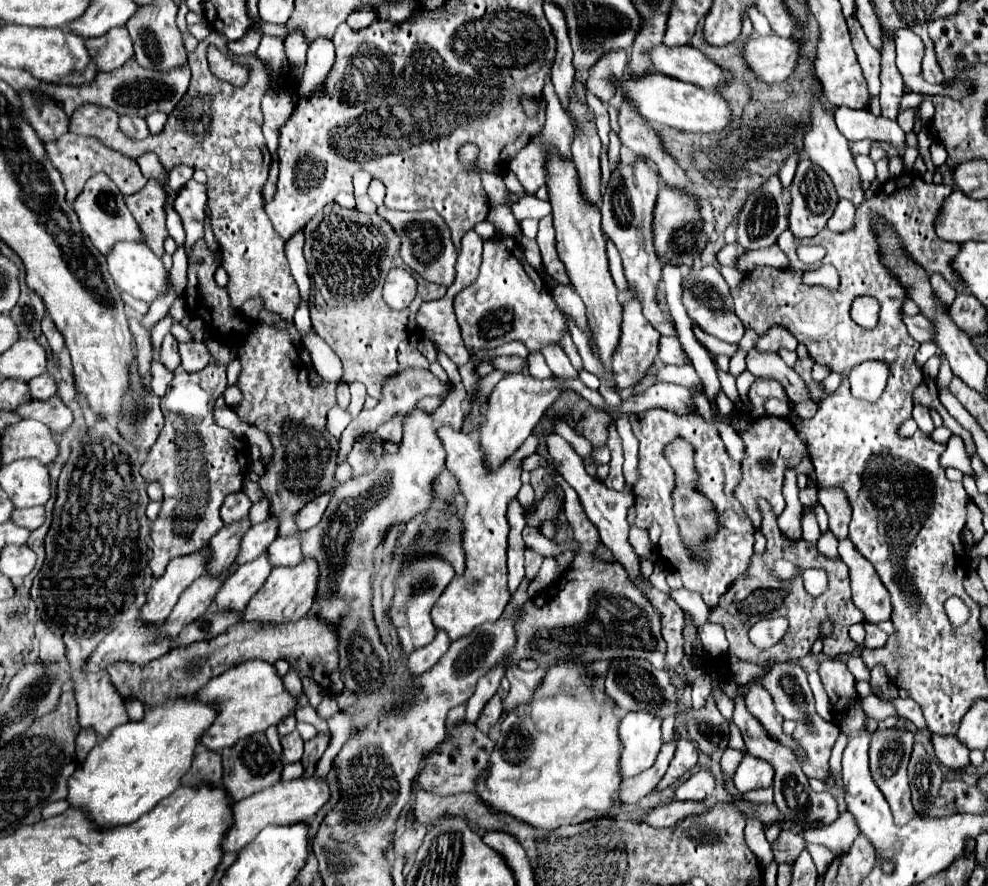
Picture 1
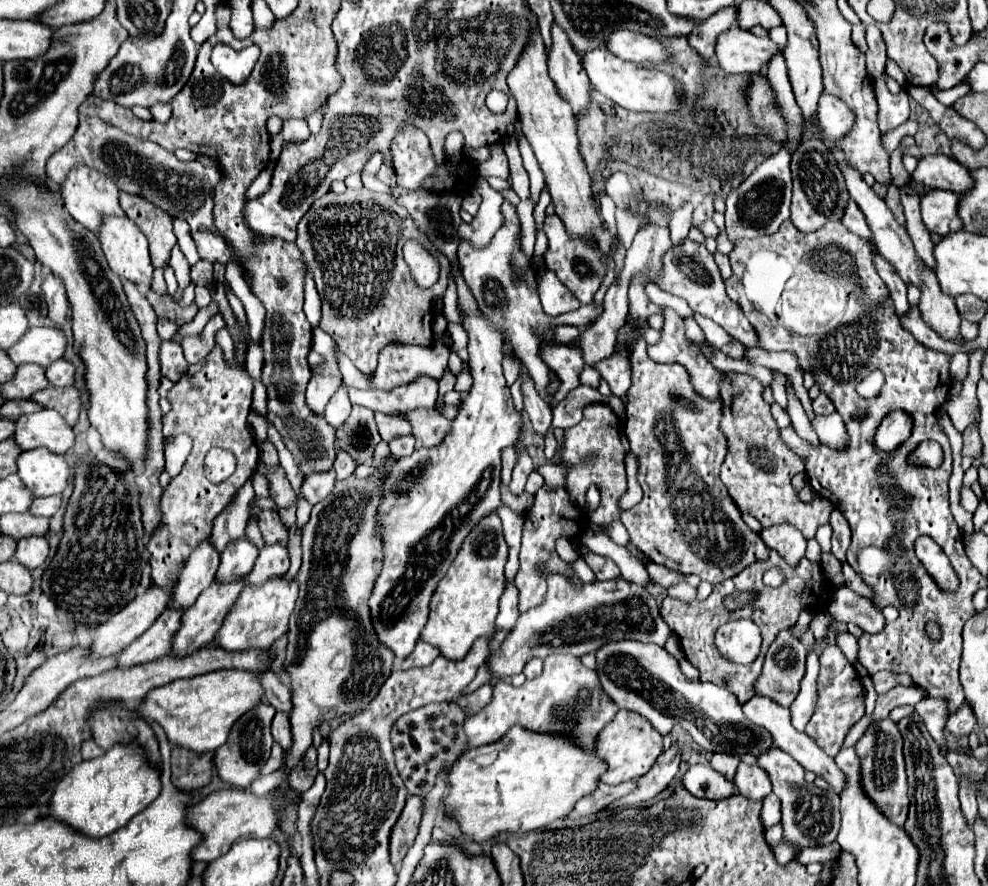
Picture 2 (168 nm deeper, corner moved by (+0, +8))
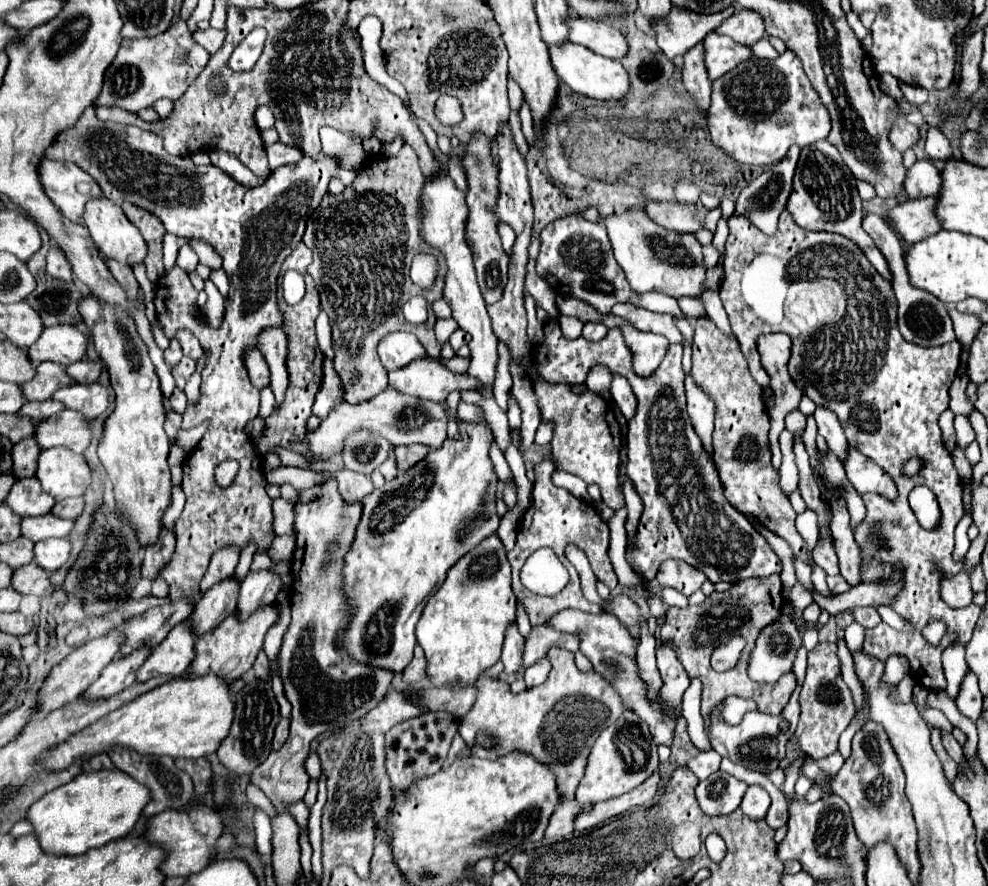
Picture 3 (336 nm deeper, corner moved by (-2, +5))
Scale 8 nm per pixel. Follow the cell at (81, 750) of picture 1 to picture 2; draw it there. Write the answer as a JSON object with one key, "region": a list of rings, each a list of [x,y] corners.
{"region":[[[93,740],[81,744],[81,754],[83,754],[85,760],[89,760],[89,758],[97,758],[97,756],[101,756],[103,752],[105,752],[105,750],[101,750],[101,746],[97,746]]]}

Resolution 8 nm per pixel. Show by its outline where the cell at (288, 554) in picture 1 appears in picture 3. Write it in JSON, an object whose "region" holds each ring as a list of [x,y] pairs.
{"region":[[[257,571],[249,573],[239,591],[237,599],[237,617],[239,621],[245,621],[249,613],[257,611],[259,607],[269,607],[275,603],[275,597],[279,593],[279,577],[271,571]]]}

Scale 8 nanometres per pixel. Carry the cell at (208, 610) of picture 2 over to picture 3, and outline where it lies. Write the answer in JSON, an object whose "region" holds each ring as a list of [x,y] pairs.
{"region":[[[187,621],[175,625],[171,633],[149,653],[147,661],[139,667],[137,683],[145,683],[153,677],[167,675],[171,679],[185,675],[195,657],[195,641],[197,637],[187,627]]]}

